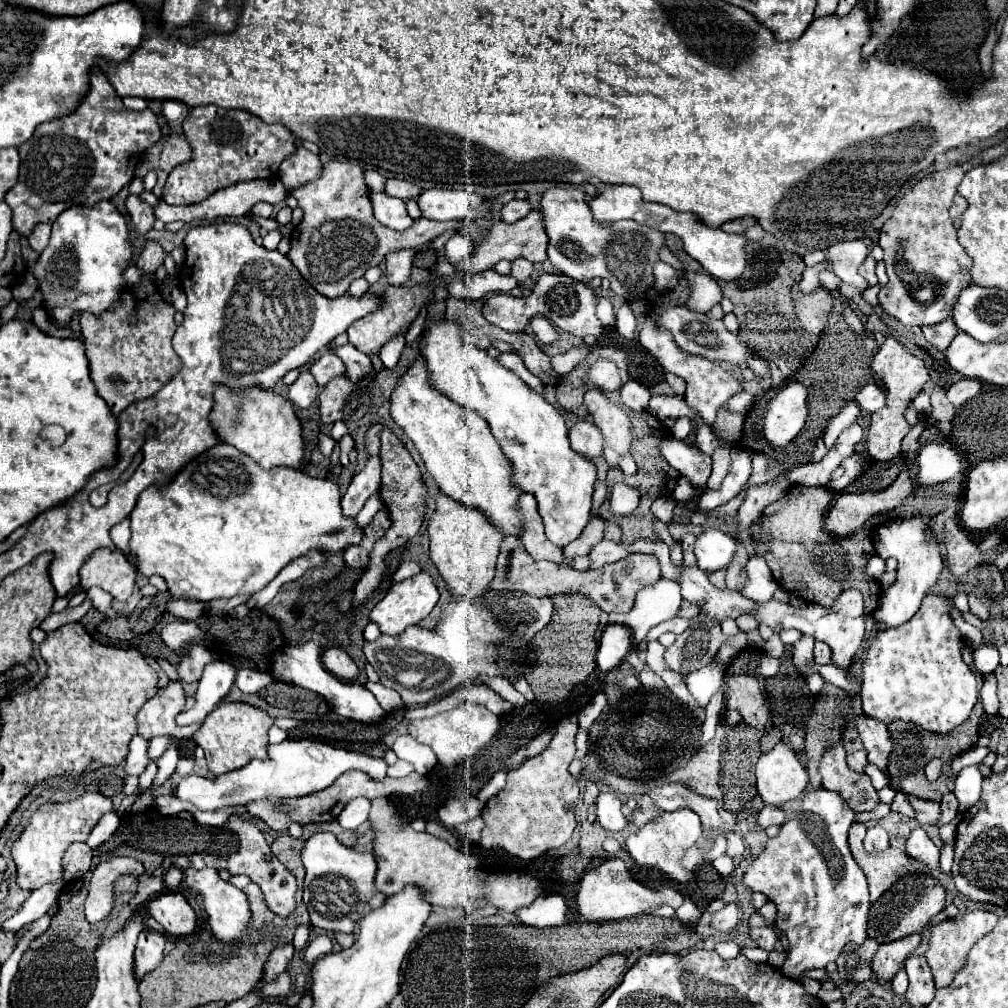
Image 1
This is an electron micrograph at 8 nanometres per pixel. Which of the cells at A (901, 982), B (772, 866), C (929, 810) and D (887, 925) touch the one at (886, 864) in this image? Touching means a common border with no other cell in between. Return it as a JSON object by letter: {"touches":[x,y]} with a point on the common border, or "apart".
{"A":"apart","B":{"touches":[857,863]},"C":"apart","D":{"touches":[891,885]}}

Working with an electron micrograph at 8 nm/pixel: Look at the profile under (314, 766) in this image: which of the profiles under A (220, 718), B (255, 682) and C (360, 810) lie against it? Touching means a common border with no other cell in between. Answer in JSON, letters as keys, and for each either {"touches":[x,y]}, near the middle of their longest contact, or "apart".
{"A":{"touches":[247,763]},"B":"apart","C":"apart"}

